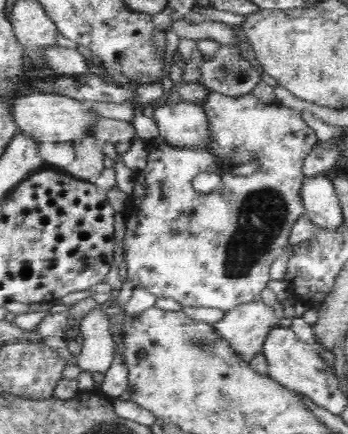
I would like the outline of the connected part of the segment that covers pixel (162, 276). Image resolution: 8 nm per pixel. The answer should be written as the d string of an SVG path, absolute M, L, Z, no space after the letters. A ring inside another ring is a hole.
M211 90L204 109L209 117L210 131L212 132L211 147L206 149L171 147L169 143L165 142L165 139L161 138L161 135L147 141L147 166L143 171L134 174L135 183L132 194L135 203L135 216L133 216L133 210L131 210L131 214L125 213L124 215L126 232L119 246L119 252L125 252L124 256L126 257L124 257L124 260L127 262L127 278L134 284L135 288L143 288L156 297L173 298L182 306L209 306L228 311L239 304L245 304L253 300L262 300L261 290L270 281L269 270L271 264L275 262L278 256L285 252L285 246L287 246L292 228L296 225L300 216L306 214L302 199L302 188L306 178L303 173L304 162L305 157L318 142L315 132L301 120L301 111L284 107L277 101L269 104L262 103L252 93L243 96L227 96ZM240 153L242 155L250 154L246 155L246 158L249 161L257 161L258 170L255 170L252 176L223 174L222 166L224 160L233 154L238 155L238 158L240 158ZM202 172L217 173L217 175L221 176L220 184L209 193L196 192L191 185L195 176Z

